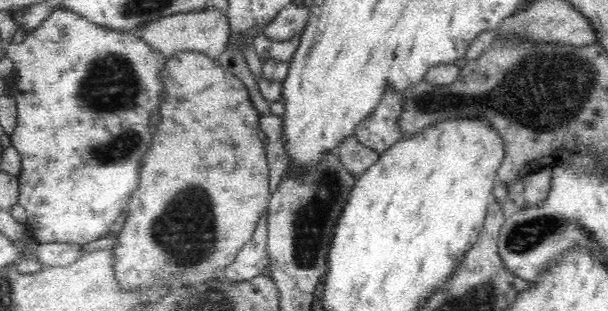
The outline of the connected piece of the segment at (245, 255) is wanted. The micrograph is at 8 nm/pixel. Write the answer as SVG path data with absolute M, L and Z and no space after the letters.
M266 211L257 222L252 238L242 246L234 260L222 268L222 277L226 281L250 280L267 273L269 258L267 255Z

